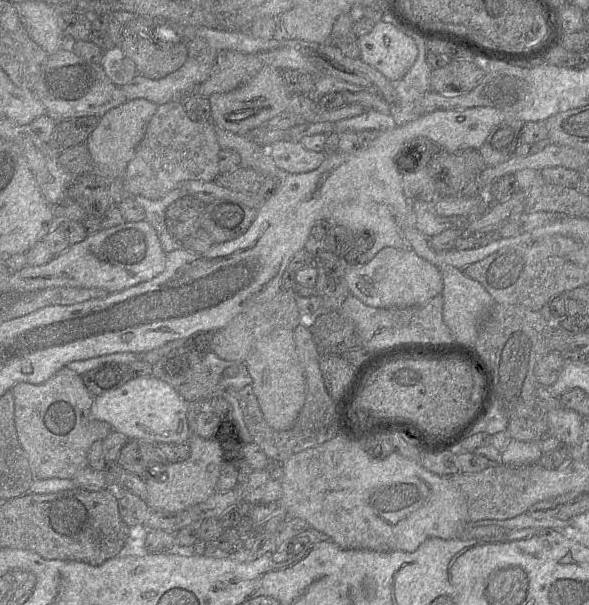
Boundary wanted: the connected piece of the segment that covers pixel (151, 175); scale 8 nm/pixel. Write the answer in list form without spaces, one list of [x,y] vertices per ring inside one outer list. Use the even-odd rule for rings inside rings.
[[[170,101],[158,105],[133,158],[127,165],[122,178],[123,187],[131,196],[157,200],[184,181],[214,181],[220,174],[220,150],[216,127],[210,120],[191,120],[184,109],[183,101]]]

